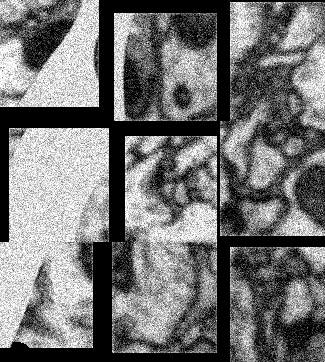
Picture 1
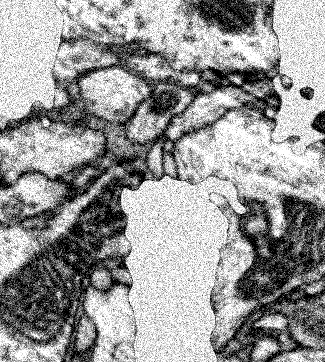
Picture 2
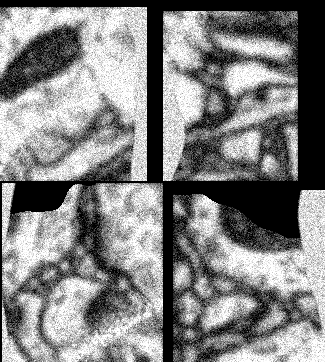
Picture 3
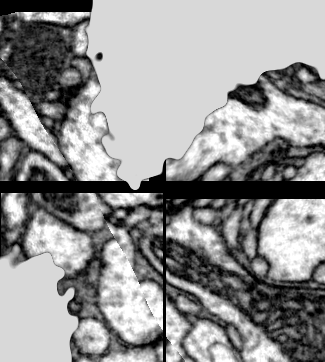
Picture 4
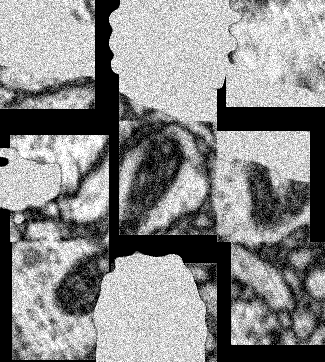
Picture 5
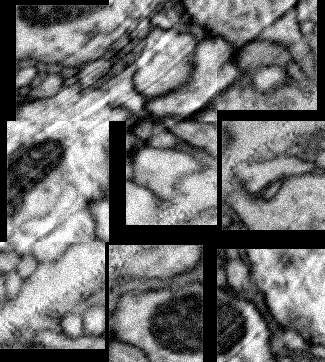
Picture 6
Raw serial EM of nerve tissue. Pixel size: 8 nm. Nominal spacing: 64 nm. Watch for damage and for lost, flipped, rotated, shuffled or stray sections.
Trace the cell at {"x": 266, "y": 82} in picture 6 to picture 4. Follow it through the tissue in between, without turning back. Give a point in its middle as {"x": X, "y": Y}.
{"x": 91, "y": 336}

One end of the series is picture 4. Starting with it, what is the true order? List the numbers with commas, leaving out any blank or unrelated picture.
4, 2, 5, 6, 3, 1

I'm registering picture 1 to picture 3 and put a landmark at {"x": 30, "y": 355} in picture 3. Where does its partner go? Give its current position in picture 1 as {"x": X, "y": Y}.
{"x": 132, "y": 164}

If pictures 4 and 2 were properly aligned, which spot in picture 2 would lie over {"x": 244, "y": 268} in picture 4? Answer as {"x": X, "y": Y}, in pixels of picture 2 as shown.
{"x": 99, "y": 257}

